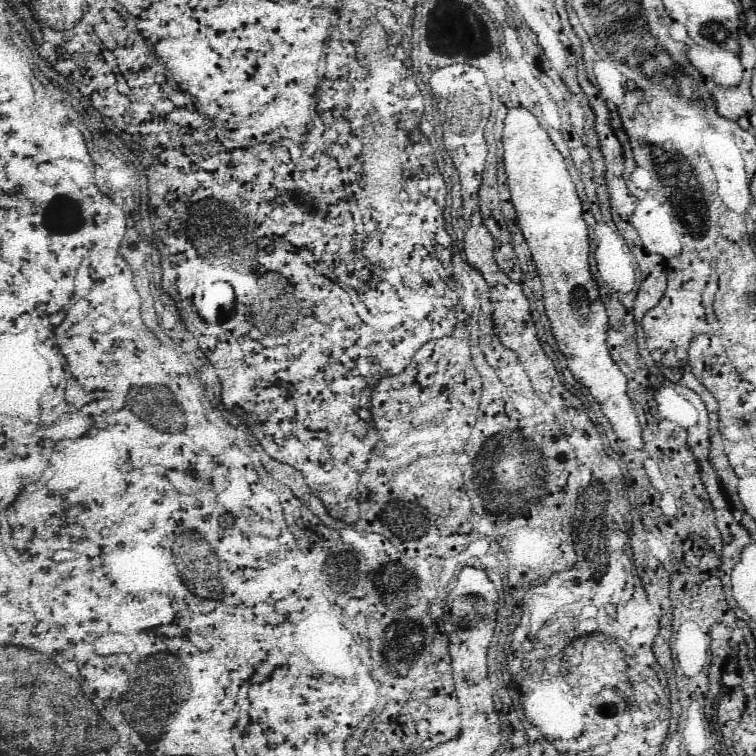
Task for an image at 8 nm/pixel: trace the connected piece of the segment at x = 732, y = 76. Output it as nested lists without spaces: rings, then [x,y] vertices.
[[[688,46],[688,60],[694,68],[700,70],[704,78],[710,78],[716,84],[732,86],[740,80],[742,66],[736,52],[724,48],[704,48],[704,46]]]

